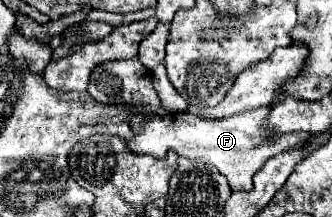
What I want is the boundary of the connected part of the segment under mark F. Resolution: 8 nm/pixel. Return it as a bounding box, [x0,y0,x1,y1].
[126,106,314,190]

